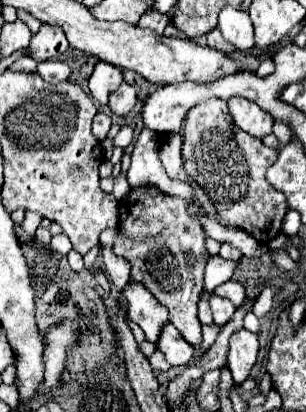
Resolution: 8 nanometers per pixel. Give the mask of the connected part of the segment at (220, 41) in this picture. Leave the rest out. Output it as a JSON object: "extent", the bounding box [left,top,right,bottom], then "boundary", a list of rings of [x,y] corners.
{"extent":[206,28,236,54],"boundary":[[[214,28],[206,38],[208,38],[208,46],[210,46],[210,48],[214,48],[214,50],[220,50],[220,52],[224,52],[224,54],[228,54],[228,52],[236,50],[232,44],[228,44],[228,42],[222,38],[222,34],[220,34],[220,30],[218,30],[218,28]]]}

